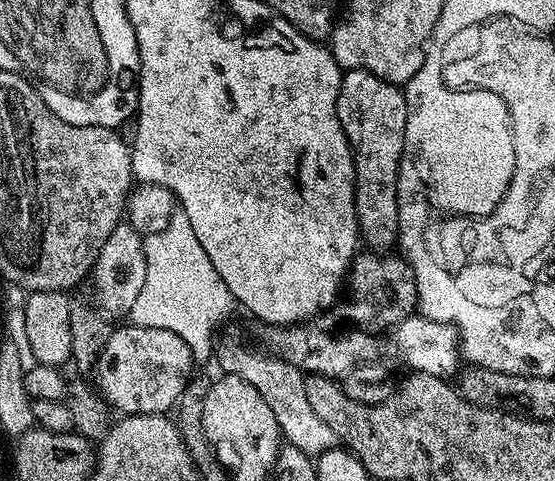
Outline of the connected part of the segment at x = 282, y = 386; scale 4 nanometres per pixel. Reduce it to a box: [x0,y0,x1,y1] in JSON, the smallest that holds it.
[214,335,337,457]

